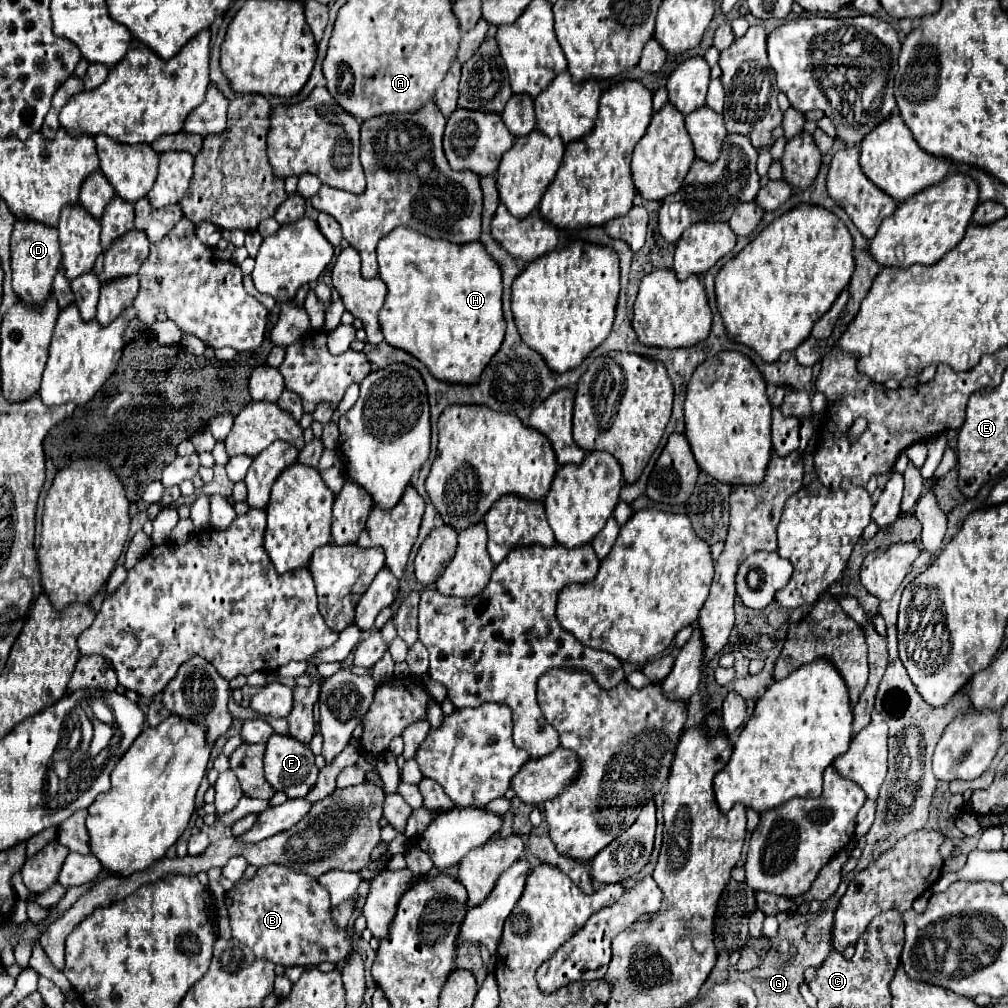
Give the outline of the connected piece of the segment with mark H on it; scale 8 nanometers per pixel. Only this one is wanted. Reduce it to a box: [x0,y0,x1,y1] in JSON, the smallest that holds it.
[377,227,505,385]

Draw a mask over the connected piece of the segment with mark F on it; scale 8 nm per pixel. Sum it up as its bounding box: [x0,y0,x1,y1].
[265,733,319,799]

